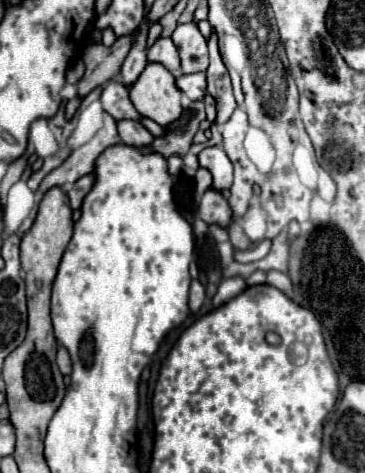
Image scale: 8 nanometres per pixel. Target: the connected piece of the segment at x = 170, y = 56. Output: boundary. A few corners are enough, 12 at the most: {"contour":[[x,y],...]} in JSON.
{"contour":[[159,38],[147,52],[149,62],[179,72],[179,52],[171,38]]}

